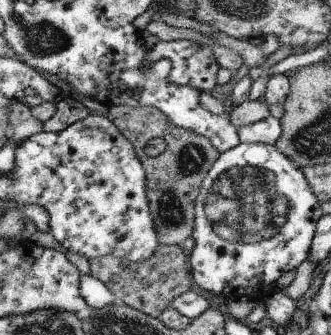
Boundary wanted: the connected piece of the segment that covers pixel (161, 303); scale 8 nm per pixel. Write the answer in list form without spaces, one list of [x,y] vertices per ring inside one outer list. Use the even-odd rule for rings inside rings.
[[[160,245],[141,263],[127,261],[113,255],[103,255],[87,260],[89,275],[98,279],[117,301],[127,307],[141,311],[143,315],[157,318],[165,309],[169,308],[171,299],[179,297],[181,293],[194,289],[188,269],[187,257],[183,254],[181,245]]]

